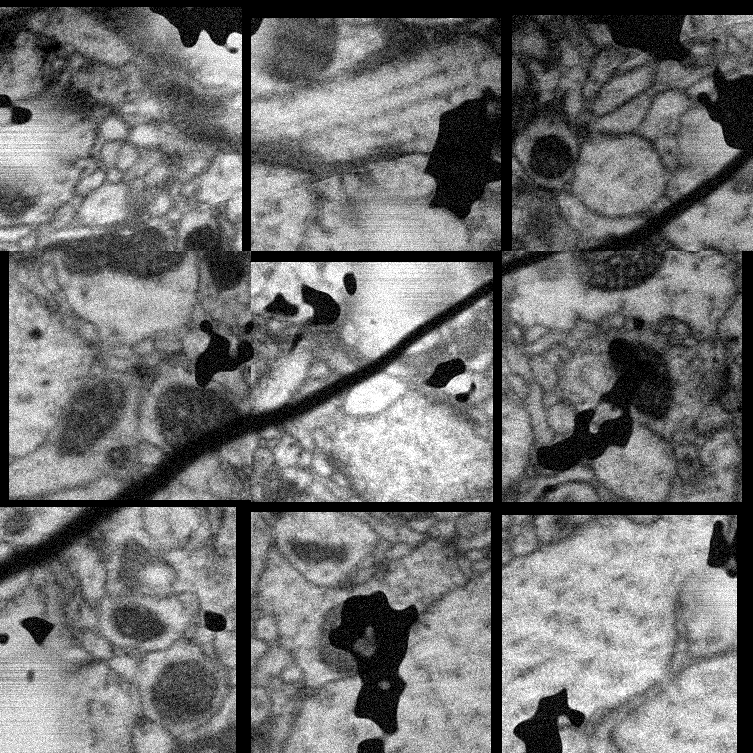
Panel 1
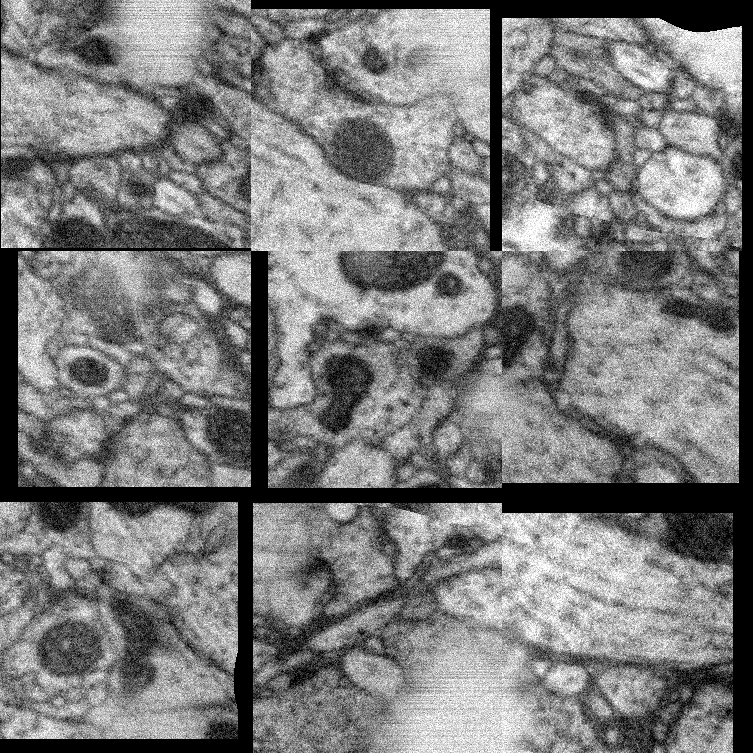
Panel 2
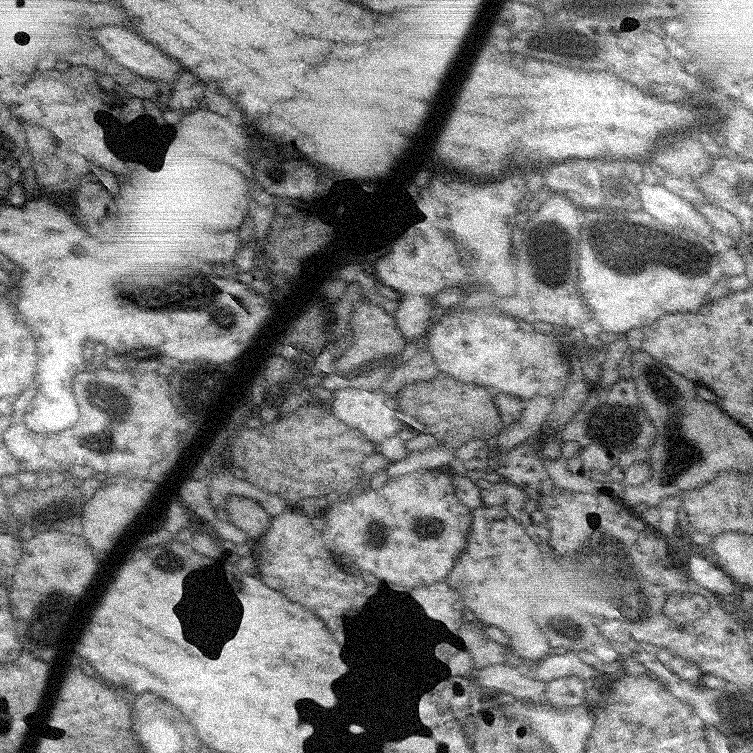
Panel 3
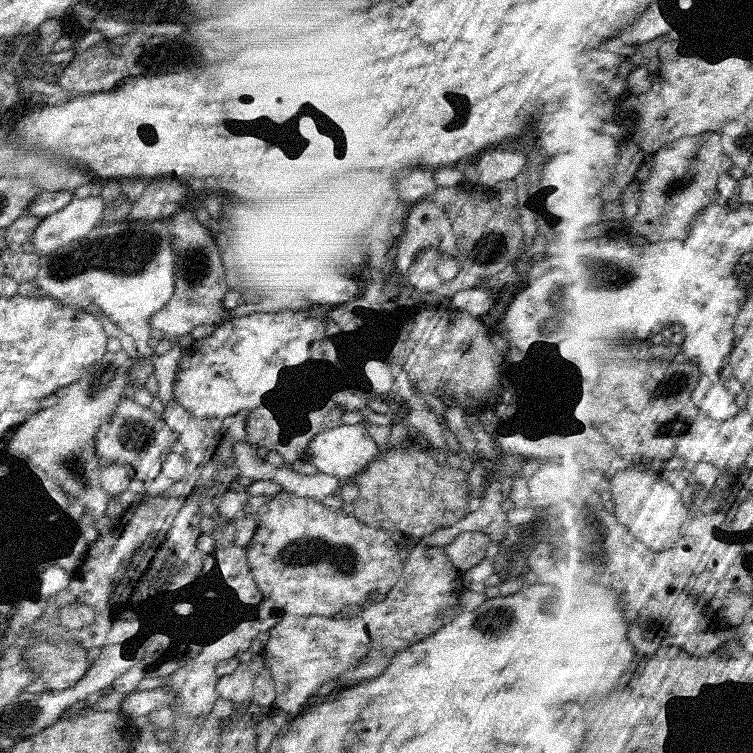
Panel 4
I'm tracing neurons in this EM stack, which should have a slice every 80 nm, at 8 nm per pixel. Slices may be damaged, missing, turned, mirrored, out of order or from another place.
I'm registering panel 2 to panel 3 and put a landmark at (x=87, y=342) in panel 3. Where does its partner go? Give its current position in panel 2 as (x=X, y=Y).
(x=322, y=319)

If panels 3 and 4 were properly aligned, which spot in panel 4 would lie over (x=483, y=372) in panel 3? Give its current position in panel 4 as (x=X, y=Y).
(x=263, y=382)

